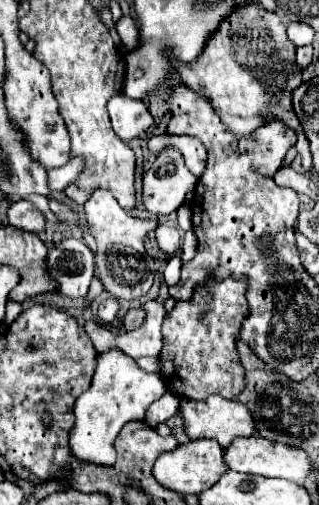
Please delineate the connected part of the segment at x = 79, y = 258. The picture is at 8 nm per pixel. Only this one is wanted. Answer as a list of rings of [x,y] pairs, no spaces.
[[[62,239],[48,249],[46,271],[56,279],[56,293],[84,297],[92,281],[92,251],[82,239]]]

